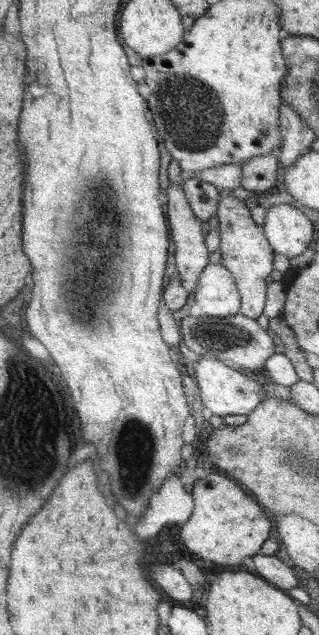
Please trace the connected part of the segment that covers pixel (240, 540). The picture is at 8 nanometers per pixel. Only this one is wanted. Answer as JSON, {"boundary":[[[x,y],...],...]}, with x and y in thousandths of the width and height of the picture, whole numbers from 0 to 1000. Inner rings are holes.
{"boundary":[[[696,743],[618,754],[599,778],[611,791],[605,806],[567,827],[564,844],[580,860],[636,882],[699,891],[755,888],[762,879],[812,872],[831,850],[856,841],[859,819],[846,808],[777,781],[743,757]]]}

